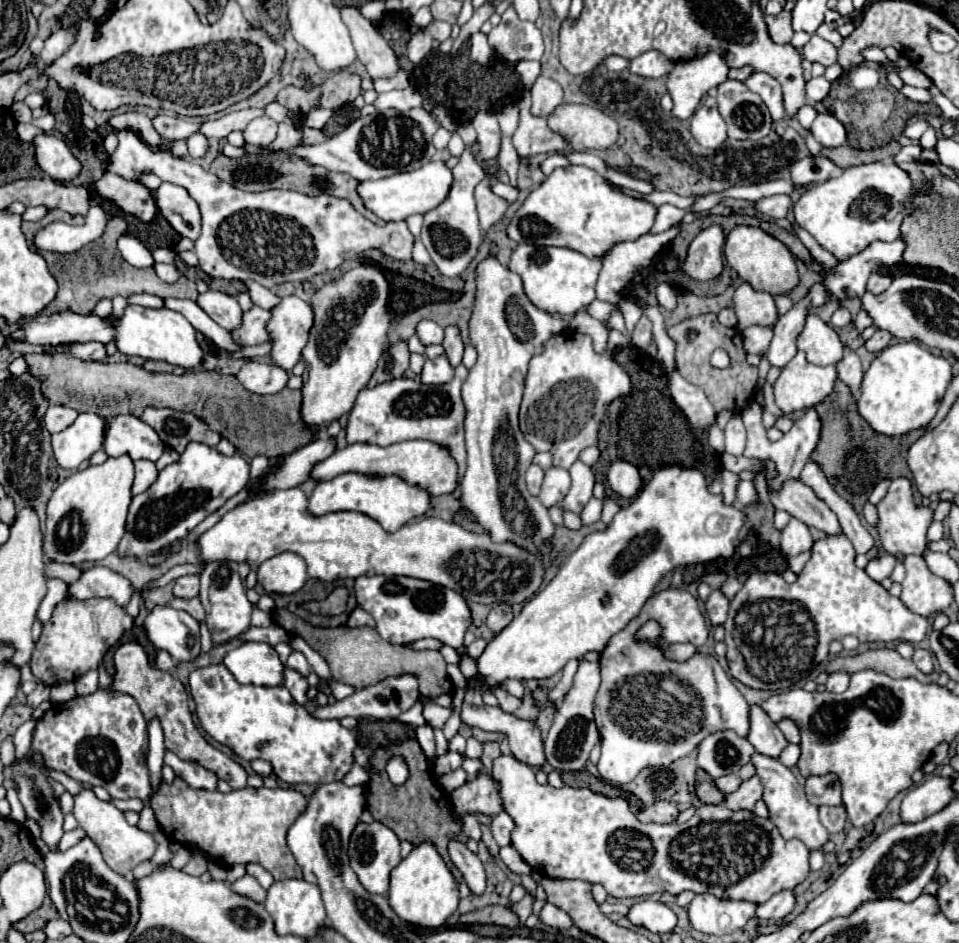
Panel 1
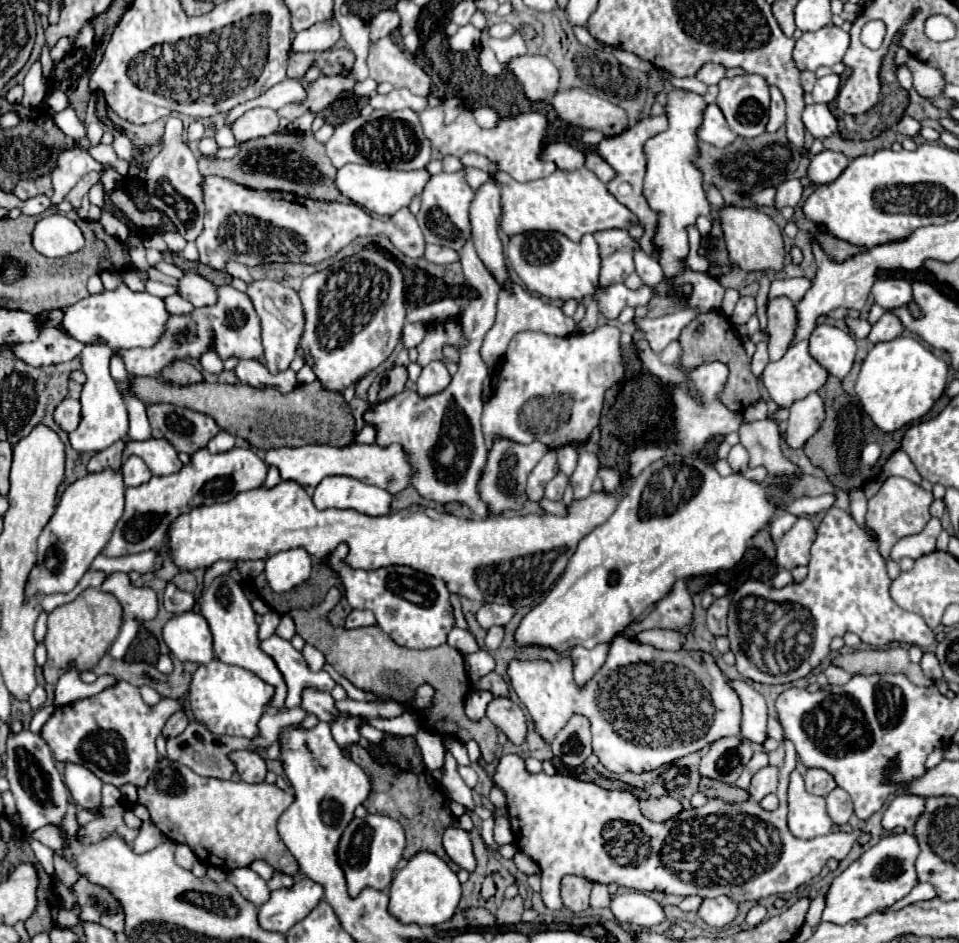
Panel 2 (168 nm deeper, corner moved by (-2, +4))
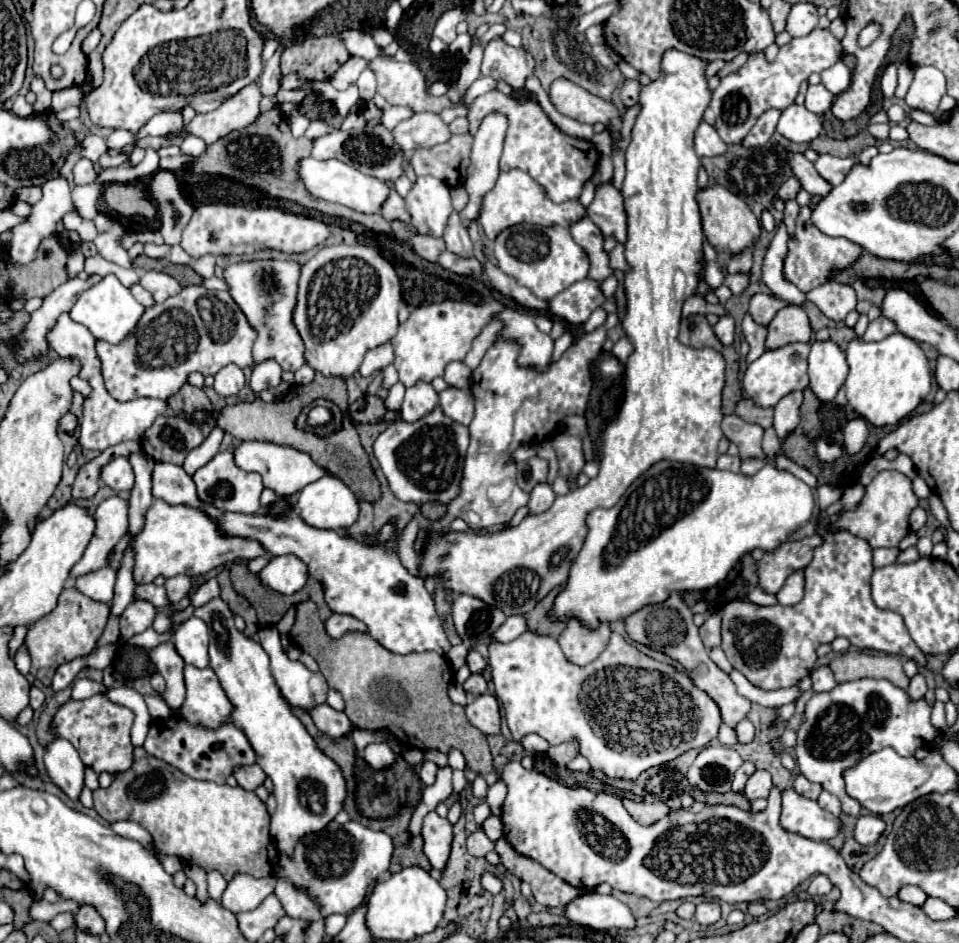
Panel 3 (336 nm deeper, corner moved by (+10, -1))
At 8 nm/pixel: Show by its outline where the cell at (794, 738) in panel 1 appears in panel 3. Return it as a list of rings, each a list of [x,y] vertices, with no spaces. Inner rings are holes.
[[[742,719],[742,721],[736,725],[734,731],[736,731],[740,743],[750,743],[750,741],[754,741],[754,733],[756,733],[756,729],[754,729],[754,725],[752,725],[750,719]]]

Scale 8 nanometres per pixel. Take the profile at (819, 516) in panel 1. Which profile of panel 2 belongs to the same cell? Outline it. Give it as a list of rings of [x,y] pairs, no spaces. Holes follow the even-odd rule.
[[[772,418],[756,422],[742,420],[740,444],[750,454],[750,468],[766,466],[768,474],[772,476],[788,476],[800,472],[800,468],[782,454],[778,424]]]

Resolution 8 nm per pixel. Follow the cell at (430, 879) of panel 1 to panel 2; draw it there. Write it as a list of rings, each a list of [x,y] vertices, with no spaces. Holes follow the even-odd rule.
[[[420,852],[408,864],[396,872],[390,888],[390,914],[402,924],[436,926],[452,918],[460,900],[458,876],[448,868],[448,864],[432,852]]]

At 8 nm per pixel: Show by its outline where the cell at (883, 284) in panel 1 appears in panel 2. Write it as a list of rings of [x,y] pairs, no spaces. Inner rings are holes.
[[[884,278],[876,280],[872,286],[872,294],[876,304],[880,304],[884,310],[894,310],[900,306],[906,306],[912,314],[912,318],[922,318],[922,310],[914,302],[912,296],[912,284],[902,278]]]

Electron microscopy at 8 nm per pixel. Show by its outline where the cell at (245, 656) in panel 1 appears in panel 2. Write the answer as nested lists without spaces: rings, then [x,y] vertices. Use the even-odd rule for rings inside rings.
[[[274,634],[268,640],[264,640],[260,646],[268,656],[274,658],[280,672],[284,674],[284,680],[288,684],[288,698],[286,698],[288,708],[300,706],[302,692],[306,688],[330,692],[336,686],[336,682],[330,678],[326,670],[318,670],[318,672],[310,670],[302,652],[294,650],[294,646],[288,640]]]

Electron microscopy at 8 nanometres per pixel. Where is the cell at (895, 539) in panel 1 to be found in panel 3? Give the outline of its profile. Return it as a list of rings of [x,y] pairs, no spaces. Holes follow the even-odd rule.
[[[880,471],[874,481],[866,487],[862,501],[856,509],[844,511],[842,517],[834,523],[840,529],[846,529],[870,543],[872,549],[878,547],[898,547],[898,543],[910,533],[908,515],[918,505],[918,497],[912,491],[912,481],[898,471]]]

